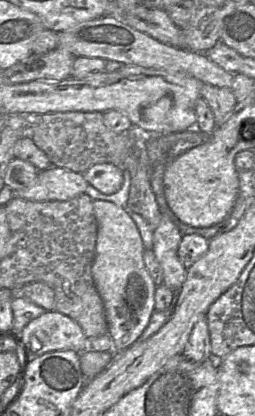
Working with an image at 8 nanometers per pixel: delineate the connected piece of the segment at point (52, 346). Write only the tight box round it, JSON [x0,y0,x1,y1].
[19,311,90,361]

